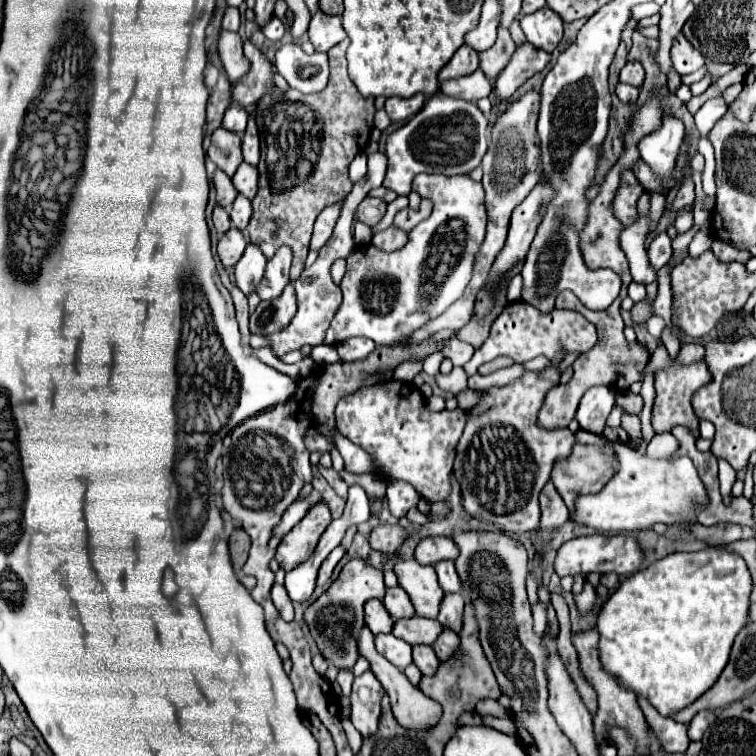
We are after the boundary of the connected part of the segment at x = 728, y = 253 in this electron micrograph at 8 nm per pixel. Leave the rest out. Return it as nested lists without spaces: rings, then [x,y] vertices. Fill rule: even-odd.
[[[714,240],[712,252],[720,260],[724,260],[724,262],[732,262],[732,260],[736,260],[736,262],[748,262],[748,258],[752,257],[751,254],[748,254],[748,250],[738,250],[738,248],[734,248],[734,246],[726,244],[726,242],[720,242],[720,240]]]

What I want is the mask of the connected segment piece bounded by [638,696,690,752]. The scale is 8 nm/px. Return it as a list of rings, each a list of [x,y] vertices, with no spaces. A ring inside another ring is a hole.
[[[638,696],[638,706],[642,708],[646,722],[652,726],[654,732],[658,732],[658,738],[664,744],[666,752],[686,752],[690,738],[688,738],[688,726],[686,724],[678,724],[668,716],[660,716],[654,706],[648,704],[648,700],[644,696]]]

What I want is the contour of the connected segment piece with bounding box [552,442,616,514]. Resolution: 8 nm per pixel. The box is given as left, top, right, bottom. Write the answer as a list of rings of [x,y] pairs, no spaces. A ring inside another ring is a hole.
[[[606,442],[602,446],[590,446],[590,444],[588,446],[582,446],[582,444],[576,444],[570,460],[560,460],[554,466],[552,482],[554,482],[558,494],[562,496],[564,504],[570,508],[572,514],[574,514],[574,504],[576,504],[576,498],[578,496],[598,494],[610,482],[610,478],[616,474],[614,462],[616,462],[614,446],[612,446],[612,442]]]

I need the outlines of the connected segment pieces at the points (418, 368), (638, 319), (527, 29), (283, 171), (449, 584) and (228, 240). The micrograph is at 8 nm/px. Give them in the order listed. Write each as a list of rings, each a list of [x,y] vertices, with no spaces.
[[[424,358],[402,362],[402,364],[394,370],[394,380],[398,378],[398,380],[402,380],[402,382],[412,382],[412,378],[422,372],[422,364],[424,364]]]
[[[642,300],[642,302],[636,302],[632,306],[634,324],[646,324],[648,322],[648,318],[652,316],[652,302],[654,300]]]
[[[548,6],[536,10],[534,14],[522,16],[520,26],[528,42],[546,52],[552,52],[558,46],[558,42],[562,40],[562,32],[564,32],[560,16],[552,12]]]
[[[345,38],[340,44],[336,44],[332,50],[328,50],[330,60],[330,82],[328,86],[318,94],[300,94],[298,90],[270,90],[262,102],[256,106],[256,122],[258,130],[262,132],[262,160],[258,164],[260,172],[260,190],[256,198],[252,200],[254,214],[248,224],[250,242],[258,244],[262,254],[270,260],[274,252],[280,246],[288,246],[294,252],[292,262],[292,278],[298,278],[304,270],[312,226],[316,216],[330,204],[344,200],[352,192],[352,182],[348,180],[348,166],[354,160],[358,152],[364,152],[370,140],[372,120],[374,120],[374,98],[362,96],[348,75],[348,62],[346,51],[350,44],[349,38]]]
[[[440,560],[434,564],[436,568],[436,574],[438,574],[438,580],[440,580],[440,586],[444,592],[460,592],[462,584],[458,580],[458,574],[454,570],[454,562],[452,560]]]
[[[230,228],[230,232],[226,232],[222,236],[222,240],[218,242],[218,256],[220,256],[222,264],[226,268],[234,266],[240,260],[240,256],[242,256],[242,252],[244,252],[246,246],[248,246],[248,240],[244,238],[242,230]]]

